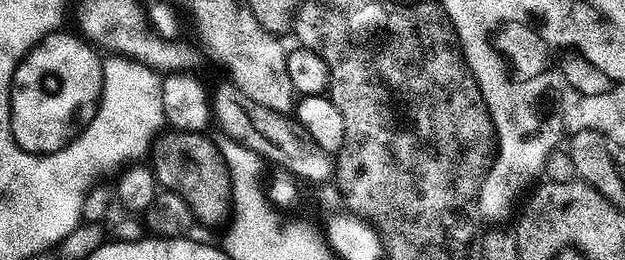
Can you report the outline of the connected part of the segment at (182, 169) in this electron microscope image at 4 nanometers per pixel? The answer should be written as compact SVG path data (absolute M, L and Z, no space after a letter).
M165 130L156 135L150 147L150 166L157 184L182 197L199 222L223 224L230 213L232 186L215 142L206 136L199 131Z

